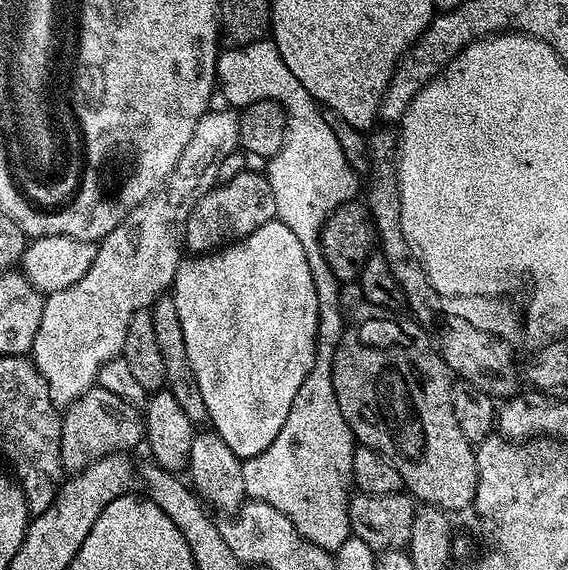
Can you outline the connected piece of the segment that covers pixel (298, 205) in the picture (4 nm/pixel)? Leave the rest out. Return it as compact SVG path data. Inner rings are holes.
M264 38L259 41L251 42L249 45L239 45L237 47L226 47L224 51L217 57L217 79L216 83L225 92L242 92L243 95L249 96L250 101L254 100L273 100L276 104L281 104L283 110L287 114L287 138L283 138L283 146L279 150L279 154L268 157L266 168L263 168L264 175L269 177L271 182L271 194L275 194L275 210L277 211L276 219L283 222L283 226L288 226L295 234L295 238L299 238L300 244L303 246L303 254L307 254L307 266L311 266L311 278L315 282L315 294L319 298L319 326L317 327L317 353L315 354L315 362L311 366L311 374L307 374L307 378L303 378L303 386L299 386L299 394L295 394L295 402L291 402L291 410L287 414L287 422L283 422L283 430L279 430L279 434L275 434L275 442L271 442L271 446L267 446L267 450L263 450L263 454L255 454L250 460L243 463L243 486L245 487L245 495L251 500L262 500L271 506L275 506L275 510L283 510L283 514L287 514L287 518L291 518L293 525L299 530L299 534L305 539L309 540L315 546L325 549L326 552L332 554L336 552L339 546L343 546L345 539L351 535L349 530L349 498L351 495L351 477L353 471L351 470L351 458L353 457L353 449L355 441L353 439L353 432L347 426L347 422L343 418L343 414L339 414L339 402L335 402L335 386L333 385L333 350L337 347L337 343L341 341L341 334L343 331L343 323L341 324L341 315L343 309L339 298L337 297L337 290L339 281L335 278L335 274L331 274L331 266L327 266L327 258L323 258L321 253L321 227L325 224L326 218L339 207L340 204L350 203L354 199L353 196L358 195L359 192L359 177L353 171L352 166L347 162L347 158L343 152L343 146L339 144L339 138L335 138L335 130L331 130L326 122L323 122L323 114L316 100L310 92L305 89L303 82L299 82L299 78L295 78L295 74L291 74L291 70L287 70L287 62L283 62L283 58L279 54L277 45L273 43L272 39Z

